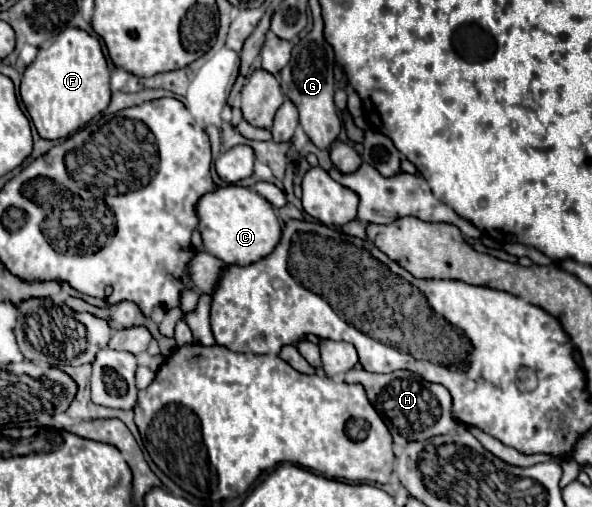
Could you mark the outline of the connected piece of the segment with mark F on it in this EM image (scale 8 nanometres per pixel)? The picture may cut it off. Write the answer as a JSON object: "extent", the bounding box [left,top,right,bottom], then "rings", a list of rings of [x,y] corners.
{"extent":[21,30,109,140],"rings":[[[61,30],[49,48],[41,48],[37,58],[27,66],[21,78],[21,100],[27,106],[29,118],[45,140],[65,138],[109,104],[109,68],[101,44],[85,30]]]}

